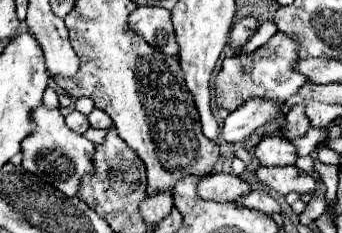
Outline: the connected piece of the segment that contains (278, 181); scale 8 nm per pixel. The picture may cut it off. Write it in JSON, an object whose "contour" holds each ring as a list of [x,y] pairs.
{"contour":[[[294,165],[288,167],[258,167],[256,175],[262,183],[276,189],[278,193],[286,195],[290,191],[296,191],[300,195],[314,191],[314,179],[310,175],[300,175]]]}

